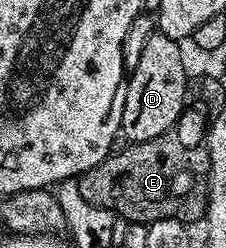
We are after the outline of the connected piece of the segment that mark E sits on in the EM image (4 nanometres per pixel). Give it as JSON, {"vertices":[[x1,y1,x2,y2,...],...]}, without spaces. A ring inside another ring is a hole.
{"vertices":[[176,133,159,135,150,141,128,143,124,148,113,150,94,169,79,176,82,197,89,203,102,206,129,223,146,223,177,219,186,225,192,225,195,219,203,220,208,213,208,160,207,146,191,147,183,143]]}

